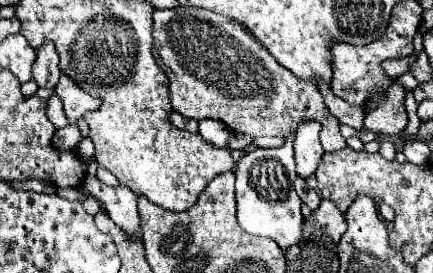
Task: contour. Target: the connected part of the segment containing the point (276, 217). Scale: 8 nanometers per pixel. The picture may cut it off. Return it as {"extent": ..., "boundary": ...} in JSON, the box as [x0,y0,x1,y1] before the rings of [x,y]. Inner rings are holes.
{"extent":[235,138,301,248],"boundary":[[[293,138],[281,148],[255,148],[247,152],[235,170],[235,198],[237,198],[237,220],[239,226],[255,236],[275,240],[281,248],[293,246],[301,240],[301,200],[293,188],[297,178],[293,160]]]}

